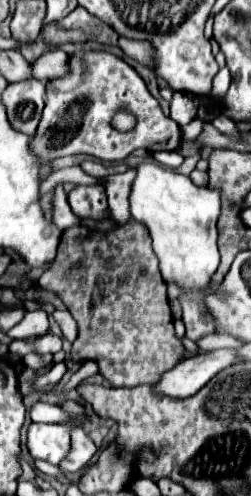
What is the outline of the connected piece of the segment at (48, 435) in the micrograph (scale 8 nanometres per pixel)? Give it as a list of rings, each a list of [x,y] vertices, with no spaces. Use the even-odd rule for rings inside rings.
[[[30,424],[28,450],[32,458],[60,464],[70,452],[70,432],[62,424]]]

